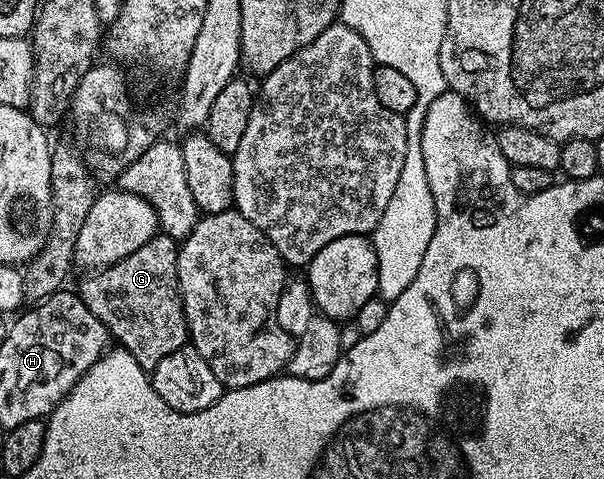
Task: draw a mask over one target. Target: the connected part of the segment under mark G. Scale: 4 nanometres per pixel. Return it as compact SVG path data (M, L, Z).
M157 233L156 237L151 238L138 252L130 252L122 260L114 264L105 266L102 270L89 273L89 278L78 287L81 300L102 320L102 324L108 329L109 335L116 338L121 347L138 360L140 367L147 371L152 371L158 364L158 360L166 360L170 352L178 352L189 341L190 335L186 316L184 315L184 305L180 299L180 285L178 284L178 242L168 234Z

